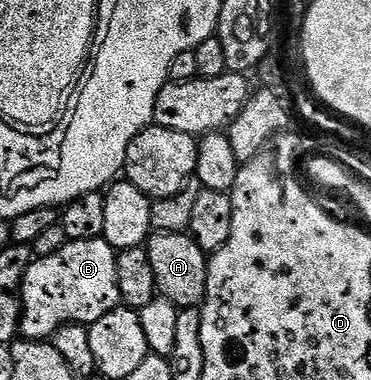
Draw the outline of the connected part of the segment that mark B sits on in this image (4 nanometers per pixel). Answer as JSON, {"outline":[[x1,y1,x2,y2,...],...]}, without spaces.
{"outline":[[106,239,69,240,59,251,35,258,20,288,23,339,49,340,64,325,89,325,122,303,116,277,118,256]]}

